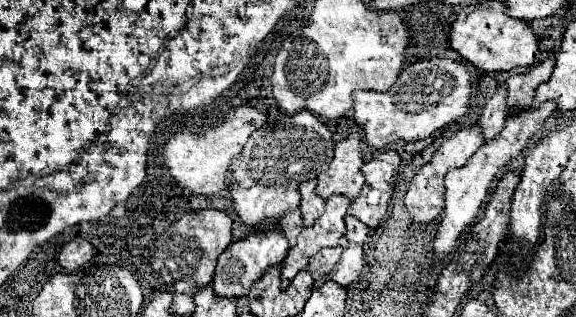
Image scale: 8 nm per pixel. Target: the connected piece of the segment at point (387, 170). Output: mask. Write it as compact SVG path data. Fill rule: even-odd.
M383 151L365 163L365 225L377 227L385 217L391 195L393 177L399 167L399 155L395 151Z

